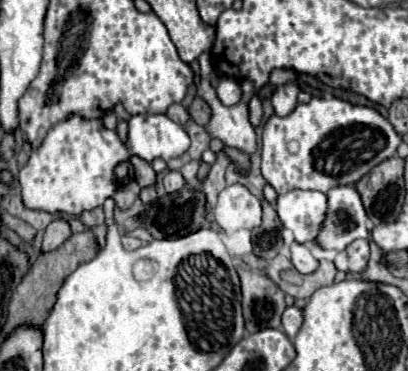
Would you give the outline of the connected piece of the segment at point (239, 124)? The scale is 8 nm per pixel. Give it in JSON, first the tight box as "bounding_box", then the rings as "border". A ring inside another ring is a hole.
{"bounding_box":[197,63,257,155],"border":[[[201,63],[201,81],[197,85],[197,93],[211,105],[211,121],[209,131],[213,137],[221,139],[227,147],[235,147],[247,155],[253,155],[257,151],[257,135],[255,129],[249,123],[247,117],[247,103],[253,95],[253,83],[243,81],[243,99],[233,105],[225,107],[211,85],[211,63]]]}

